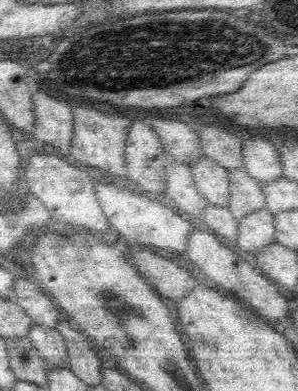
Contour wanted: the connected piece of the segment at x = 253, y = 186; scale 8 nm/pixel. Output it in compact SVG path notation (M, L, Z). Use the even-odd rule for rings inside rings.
M244 167L228 171L229 202L228 209L236 219L263 207L263 190L259 182Z

